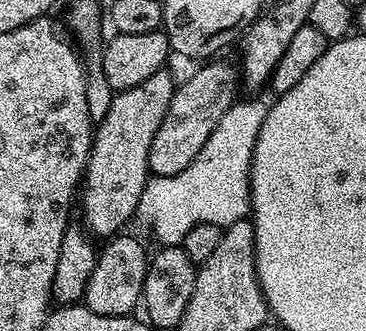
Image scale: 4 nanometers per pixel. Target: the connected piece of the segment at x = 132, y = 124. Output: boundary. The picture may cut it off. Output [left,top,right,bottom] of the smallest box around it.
[79,68,175,239]

